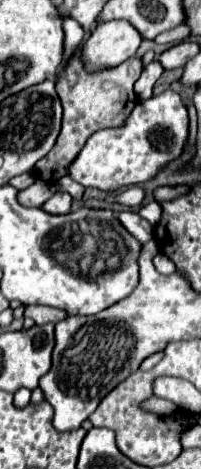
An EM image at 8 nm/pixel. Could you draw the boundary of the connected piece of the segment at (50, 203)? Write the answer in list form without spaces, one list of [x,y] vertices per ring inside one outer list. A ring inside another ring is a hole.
[[[55,192],[45,204],[43,210],[47,214],[69,214],[71,212],[71,196],[67,192]]]

